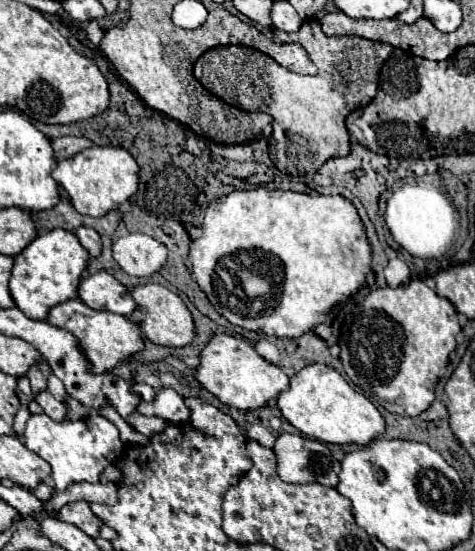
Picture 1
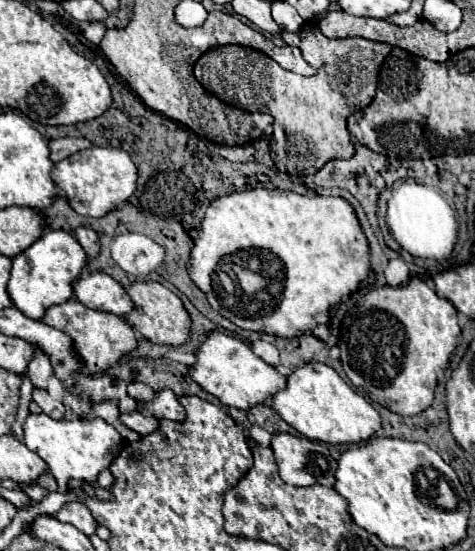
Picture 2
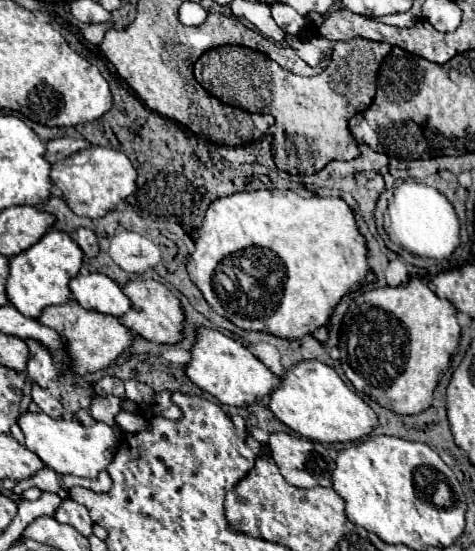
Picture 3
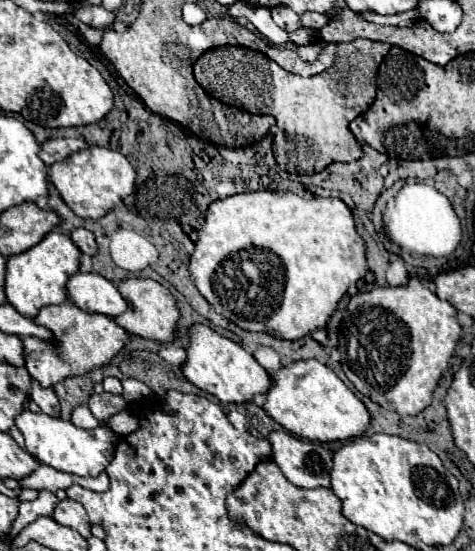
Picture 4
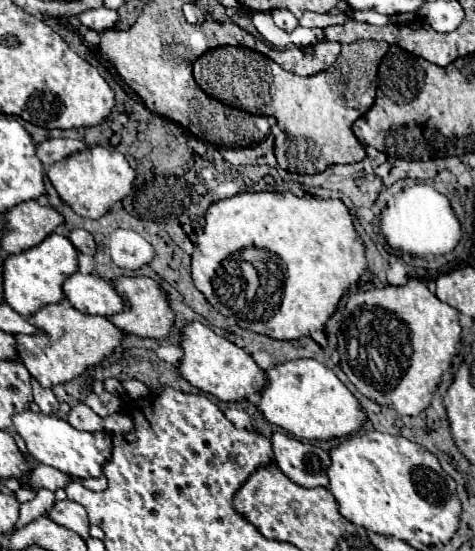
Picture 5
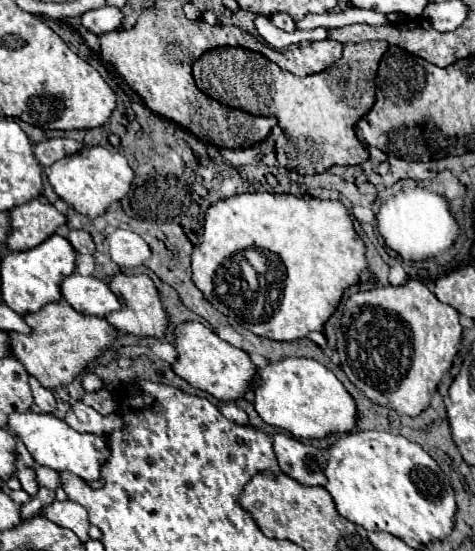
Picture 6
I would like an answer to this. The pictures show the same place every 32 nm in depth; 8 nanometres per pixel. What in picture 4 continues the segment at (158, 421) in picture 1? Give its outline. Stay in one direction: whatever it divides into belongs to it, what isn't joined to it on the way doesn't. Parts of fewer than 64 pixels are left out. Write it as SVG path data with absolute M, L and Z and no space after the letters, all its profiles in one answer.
M122 410L118 414L112 416L112 420L108 422L108 426L118 435L128 435L138 430L138 418L134 414L130 414L128 410Z

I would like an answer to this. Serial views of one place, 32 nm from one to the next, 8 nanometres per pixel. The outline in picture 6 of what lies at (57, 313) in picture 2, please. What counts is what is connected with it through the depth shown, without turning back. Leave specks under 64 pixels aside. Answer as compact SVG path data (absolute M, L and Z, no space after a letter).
M66 300L46 304L42 310L24 316L32 328L30 334L10 332L12 356L24 364L30 376L34 376L44 388L58 388L70 384L90 362L94 362L106 348L116 342L116 330L106 318L86 316L70 308Z

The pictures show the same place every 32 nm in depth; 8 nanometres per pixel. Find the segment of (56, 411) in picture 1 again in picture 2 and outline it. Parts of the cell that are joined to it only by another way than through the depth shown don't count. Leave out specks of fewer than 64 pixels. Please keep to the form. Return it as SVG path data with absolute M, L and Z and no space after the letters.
M36 388L36 390L34 390L34 402L36 402L36 404L42 408L42 412L48 414L50 418L62 420L62 416L64 416L64 404L58 402L58 400L54 400L46 390Z

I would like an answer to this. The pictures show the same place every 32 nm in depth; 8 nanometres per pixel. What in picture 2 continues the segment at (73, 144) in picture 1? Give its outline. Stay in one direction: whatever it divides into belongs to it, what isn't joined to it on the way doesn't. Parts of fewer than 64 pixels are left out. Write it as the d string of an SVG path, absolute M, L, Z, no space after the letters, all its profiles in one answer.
M56 138L50 140L50 150L52 150L52 162L60 162L84 148L90 148L92 142L88 142L86 138Z

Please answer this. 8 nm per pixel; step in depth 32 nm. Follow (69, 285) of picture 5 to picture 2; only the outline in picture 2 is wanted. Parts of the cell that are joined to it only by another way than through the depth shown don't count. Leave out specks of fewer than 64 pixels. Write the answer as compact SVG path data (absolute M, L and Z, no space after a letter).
M104 272L80 276L74 282L74 296L86 308L112 312L116 316L126 316L134 310L134 302L126 294L126 290L112 276Z

